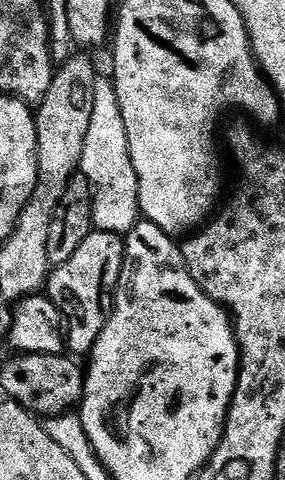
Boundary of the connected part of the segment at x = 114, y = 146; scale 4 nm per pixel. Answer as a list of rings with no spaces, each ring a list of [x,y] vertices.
[[[98,78],[95,82],[95,110],[91,110],[91,130],[87,130],[87,142],[83,146],[83,158],[81,159],[79,172],[80,175],[87,178],[87,182],[93,191],[93,227],[96,231],[127,234],[136,226],[136,224],[138,224],[142,219],[141,203],[139,202],[139,182],[137,181],[137,175],[135,174],[135,166],[131,162],[131,150],[129,149],[129,143],[127,142],[127,130],[123,126],[123,114],[119,110],[119,98],[117,97],[117,91],[113,89],[112,79]]]

